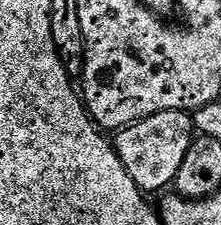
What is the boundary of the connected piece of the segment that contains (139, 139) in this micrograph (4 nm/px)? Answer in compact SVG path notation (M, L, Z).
M185 110L156 112L146 120L136 121L115 134L116 154L141 190L145 193L158 191L175 182L178 167L192 146L195 131L193 116Z

